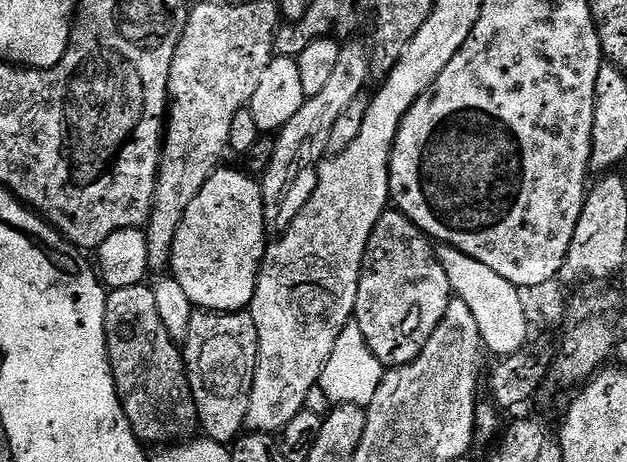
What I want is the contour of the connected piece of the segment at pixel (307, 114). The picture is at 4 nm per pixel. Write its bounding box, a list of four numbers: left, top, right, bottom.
[261,40,373,224]

